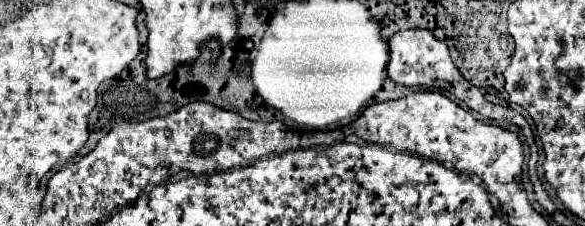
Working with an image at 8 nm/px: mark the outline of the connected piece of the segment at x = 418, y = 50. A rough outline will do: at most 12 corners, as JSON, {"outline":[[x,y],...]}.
{"outline":[[429,30],[389,38],[389,76],[405,86],[447,84],[483,118],[517,124],[535,148],[527,120],[485,100]]}

